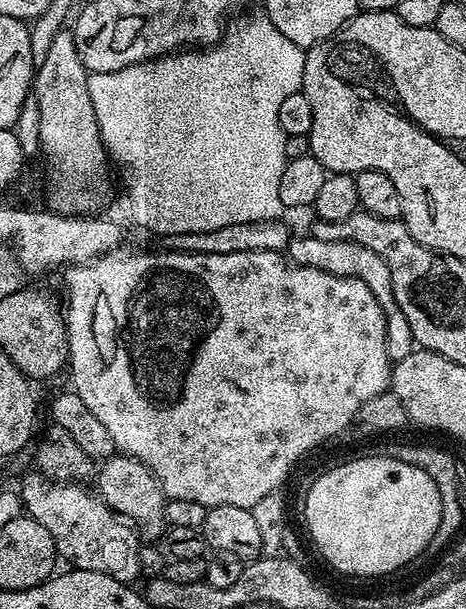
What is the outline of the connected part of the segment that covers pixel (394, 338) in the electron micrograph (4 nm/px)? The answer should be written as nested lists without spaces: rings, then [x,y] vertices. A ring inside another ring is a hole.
[[[311,235],[294,236],[289,242],[287,257],[295,265],[306,265],[312,269],[327,271],[331,275],[357,277],[363,283],[367,283],[367,287],[371,287],[375,299],[379,299],[379,307],[383,309],[385,338],[390,362],[396,363],[399,359],[407,359],[407,355],[413,353],[415,342],[411,326],[407,323],[403,311],[399,311],[399,303],[395,303],[395,293],[391,291],[391,271],[387,271],[387,263],[383,263],[383,259],[379,259],[379,255],[375,255],[375,251],[371,247],[363,247],[359,243],[350,241],[315,239]]]

